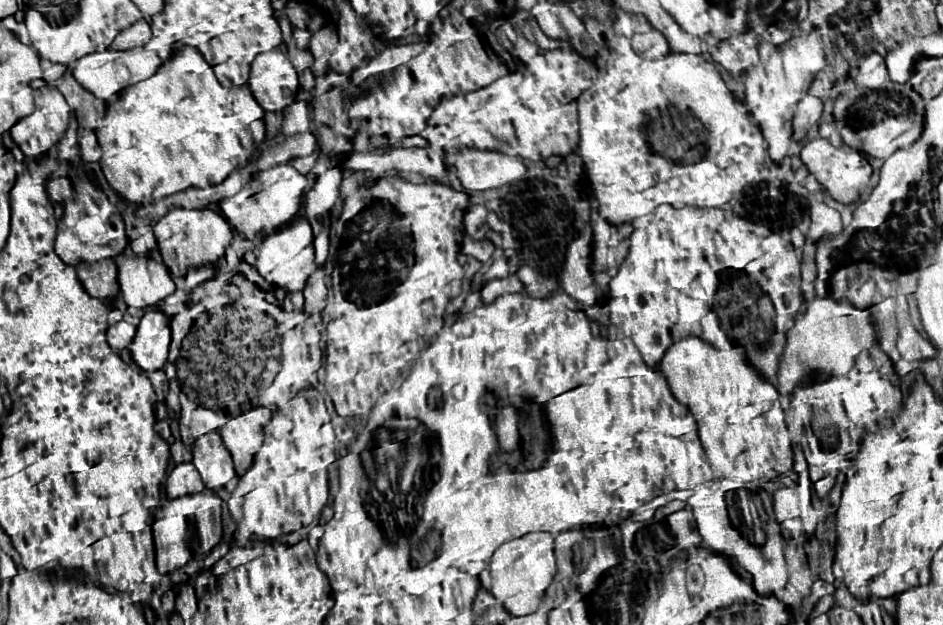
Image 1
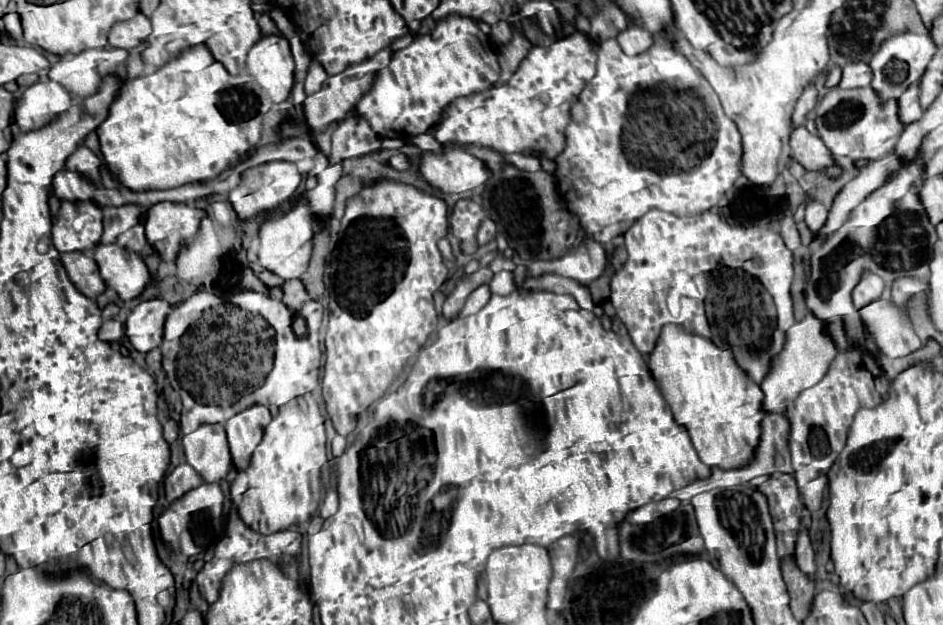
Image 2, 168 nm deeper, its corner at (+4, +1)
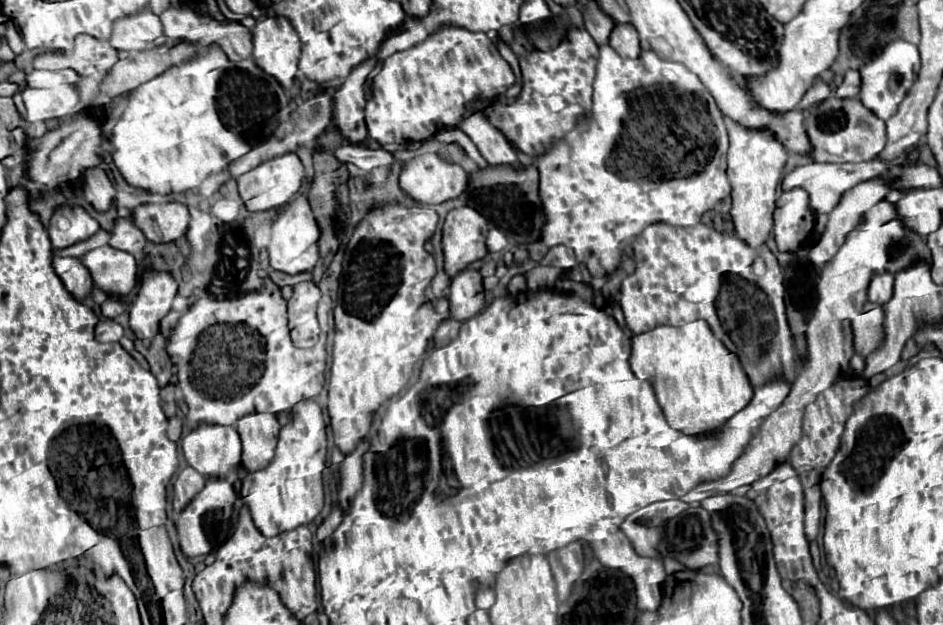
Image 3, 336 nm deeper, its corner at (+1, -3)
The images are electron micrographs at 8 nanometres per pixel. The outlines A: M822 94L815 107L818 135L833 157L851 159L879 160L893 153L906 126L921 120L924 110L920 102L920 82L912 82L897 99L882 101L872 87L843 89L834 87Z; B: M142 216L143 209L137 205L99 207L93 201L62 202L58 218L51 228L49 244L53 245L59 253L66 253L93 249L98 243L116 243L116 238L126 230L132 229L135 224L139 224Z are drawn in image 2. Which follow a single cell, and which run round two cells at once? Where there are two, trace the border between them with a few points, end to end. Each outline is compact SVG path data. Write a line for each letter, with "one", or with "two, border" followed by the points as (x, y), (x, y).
A: two, border (897, 99), (897, 117), (905, 126)
B: two, border (101, 207), (102, 231), (99, 242)

